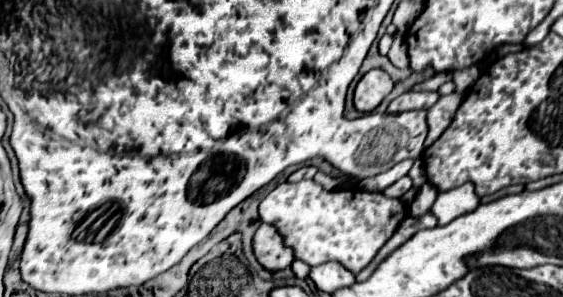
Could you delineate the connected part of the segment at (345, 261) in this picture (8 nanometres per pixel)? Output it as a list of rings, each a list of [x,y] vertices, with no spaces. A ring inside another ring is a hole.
[[[301,180],[297,184],[283,182],[269,192],[259,204],[259,218],[277,228],[283,244],[295,252],[297,260],[311,268],[337,260],[357,274],[407,218],[407,204],[391,200],[381,192],[361,188],[325,190],[313,180]]]

